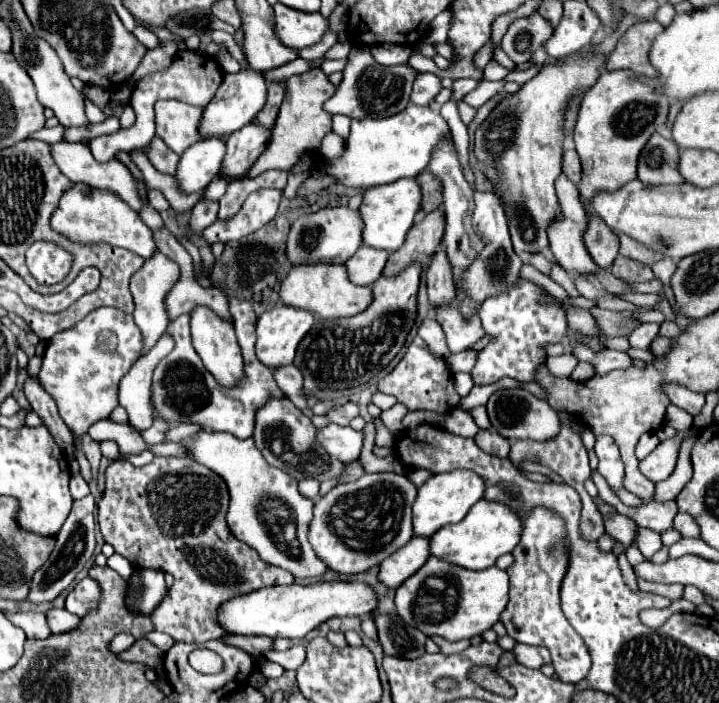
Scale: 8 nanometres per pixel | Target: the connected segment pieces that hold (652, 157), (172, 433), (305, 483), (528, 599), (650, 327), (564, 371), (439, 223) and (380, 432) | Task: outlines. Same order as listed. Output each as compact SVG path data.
M654 134L644 146L638 160L638 178L644 184L682 184L684 178L678 172L678 146L660 134Z
M182 422L171 428L166 433L166 438L171 442L183 442L187 440L192 434L200 431L202 428L197 424Z
M300 480L300 484L298 484L298 488L300 488L300 492L304 494L304 496L308 496L308 498L316 498L318 496L318 490L320 490L320 482L316 482L316 480Z
M536 506L524 518L524 534L516 546L514 564L508 568L510 576L510 602L502 614L502 624L510 638L522 644L546 646L552 654L556 674L570 684L586 678L590 670L590 654L582 636L570 626L560 608L560 584L566 576L570 562L570 542L560 514L544 506Z
M640 324L640 326L636 326L634 330L632 330L632 334L630 334L630 338L628 338L628 342L630 342L630 346L632 348L642 348L642 350L646 350L648 346L650 346L650 342L654 340L654 336L658 334L658 324Z
M571 353L561 356L549 356L546 359L546 365L549 371L556 377L569 377L578 362L578 358Z
M442 208L426 214L422 222L416 222L412 226L406 242L390 254L384 274L398 274L400 270L404 270L404 266L418 260L420 256L432 256L444 238L444 226L446 216Z
M374 420L376 424L376 440L374 440L374 446L392 446L394 444L394 434L382 424L382 420Z

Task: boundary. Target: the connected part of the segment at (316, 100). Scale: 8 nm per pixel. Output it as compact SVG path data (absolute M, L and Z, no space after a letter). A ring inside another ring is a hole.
M314 68L300 76L290 76L286 80L286 98L280 106L280 114L272 128L268 146L260 154L256 164L246 172L246 176L254 178L270 168L292 170L304 154L310 154L312 150L320 150L322 138L332 130L332 116L322 110L322 104L334 94L334 90L336 90L336 86L328 82L328 78L324 76L324 72L320 68ZM294 102L298 102L298 108Z

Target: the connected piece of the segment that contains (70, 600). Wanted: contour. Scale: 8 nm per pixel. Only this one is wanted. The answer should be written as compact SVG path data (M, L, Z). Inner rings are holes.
M86 576L68 592L64 608L72 614L78 612L78 616L84 616L88 610L96 608L98 598L100 598L100 586L96 586L96 582L90 576Z

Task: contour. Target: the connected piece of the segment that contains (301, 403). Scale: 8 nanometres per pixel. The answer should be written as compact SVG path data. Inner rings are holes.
M286 364L274 370L274 380L284 390L284 394L300 408L306 408L306 398L302 396L302 374L296 368L296 364Z

